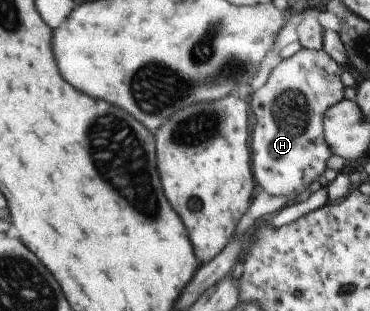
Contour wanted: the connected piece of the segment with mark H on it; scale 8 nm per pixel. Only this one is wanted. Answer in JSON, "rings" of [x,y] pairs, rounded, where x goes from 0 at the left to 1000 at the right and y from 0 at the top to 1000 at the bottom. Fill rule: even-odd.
{"rings":[[[868,154],[862,161],[846,158],[814,158],[795,170],[786,183],[759,193],[738,225],[732,225],[719,264],[695,289],[676,293],[678,309],[668,315],[668,331],[676,341],[678,367],[684,367],[684,412],[678,412],[678,559],[684,563],[684,579],[689,592],[697,595],[711,614],[732,630],[768,630],[773,637],[773,659],[803,646],[805,640],[822,633],[851,601],[857,588],[857,572],[878,553],[881,521],[892,502],[900,498],[900,489],[884,476],[878,450],[873,450],[873,360],[884,347],[895,347],[900,334],[911,334],[922,318],[930,315],[932,277],[919,260],[919,241],[927,228],[938,222],[935,212],[914,209],[886,174],[878,174],[878,164]]]}

